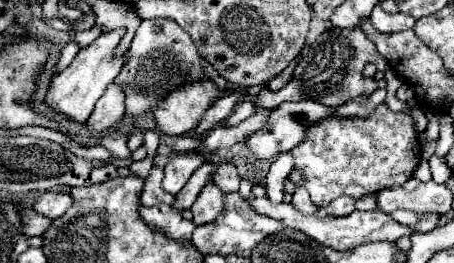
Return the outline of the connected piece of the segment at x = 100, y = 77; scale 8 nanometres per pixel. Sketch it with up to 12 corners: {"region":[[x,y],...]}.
{"region":[[101,34],[51,80],[47,106],[85,124],[127,54]]}

